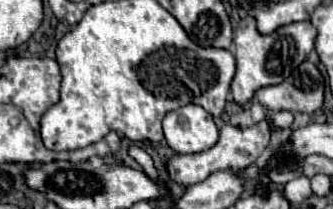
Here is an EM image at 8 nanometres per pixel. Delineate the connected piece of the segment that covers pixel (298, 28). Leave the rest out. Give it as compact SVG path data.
M244 17L234 31L234 57L236 57L236 75L232 81L232 97L238 105L244 105L252 99L252 95L260 87L278 85L282 83L292 69L296 69L302 61L306 61L308 53L314 49L316 41L316 29L310 21L302 23L290 23L280 29L276 29L270 35L262 35L256 29L254 17Z

